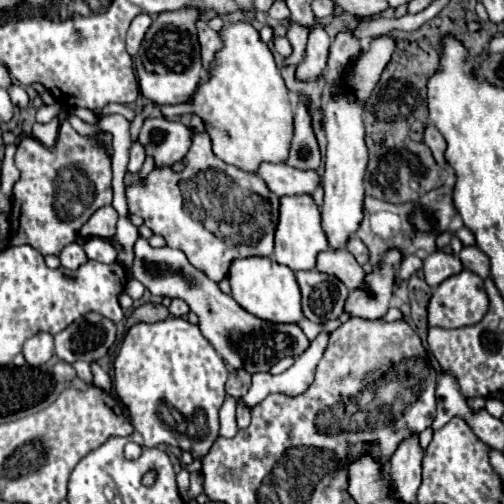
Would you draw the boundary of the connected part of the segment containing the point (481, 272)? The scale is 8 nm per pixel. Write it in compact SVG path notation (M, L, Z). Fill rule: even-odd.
M464 246L462 252L458 254L458 258L464 264L464 268L472 270L474 274L478 274L482 278L488 278L490 276L490 260L476 246Z

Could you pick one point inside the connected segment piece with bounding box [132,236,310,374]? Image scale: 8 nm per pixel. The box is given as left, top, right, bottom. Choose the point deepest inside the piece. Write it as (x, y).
(244, 341)

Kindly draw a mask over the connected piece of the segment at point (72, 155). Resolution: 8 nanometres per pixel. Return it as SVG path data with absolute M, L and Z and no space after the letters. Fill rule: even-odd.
M68 122L62 124L52 148L36 138L24 138L14 154L14 164L22 174L12 190L10 242L14 246L30 244L42 256L58 256L64 246L76 240L78 230L96 208L112 204L110 156L98 144L96 134L80 136Z

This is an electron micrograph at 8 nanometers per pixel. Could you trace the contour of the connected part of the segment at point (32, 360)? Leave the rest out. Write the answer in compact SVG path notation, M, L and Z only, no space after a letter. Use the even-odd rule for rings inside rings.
M40 332L36 336L32 336L26 344L24 344L24 358L30 366L42 366L46 364L52 354L54 354L54 338L46 332Z

